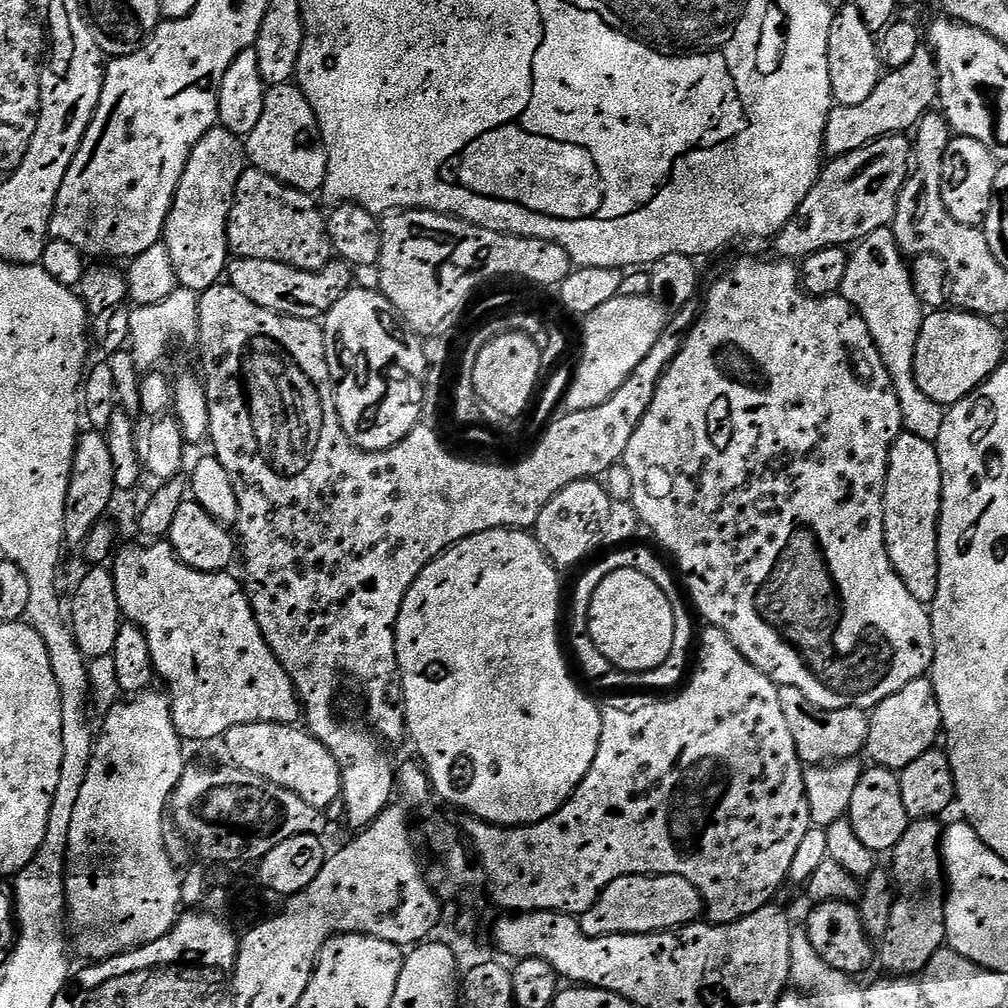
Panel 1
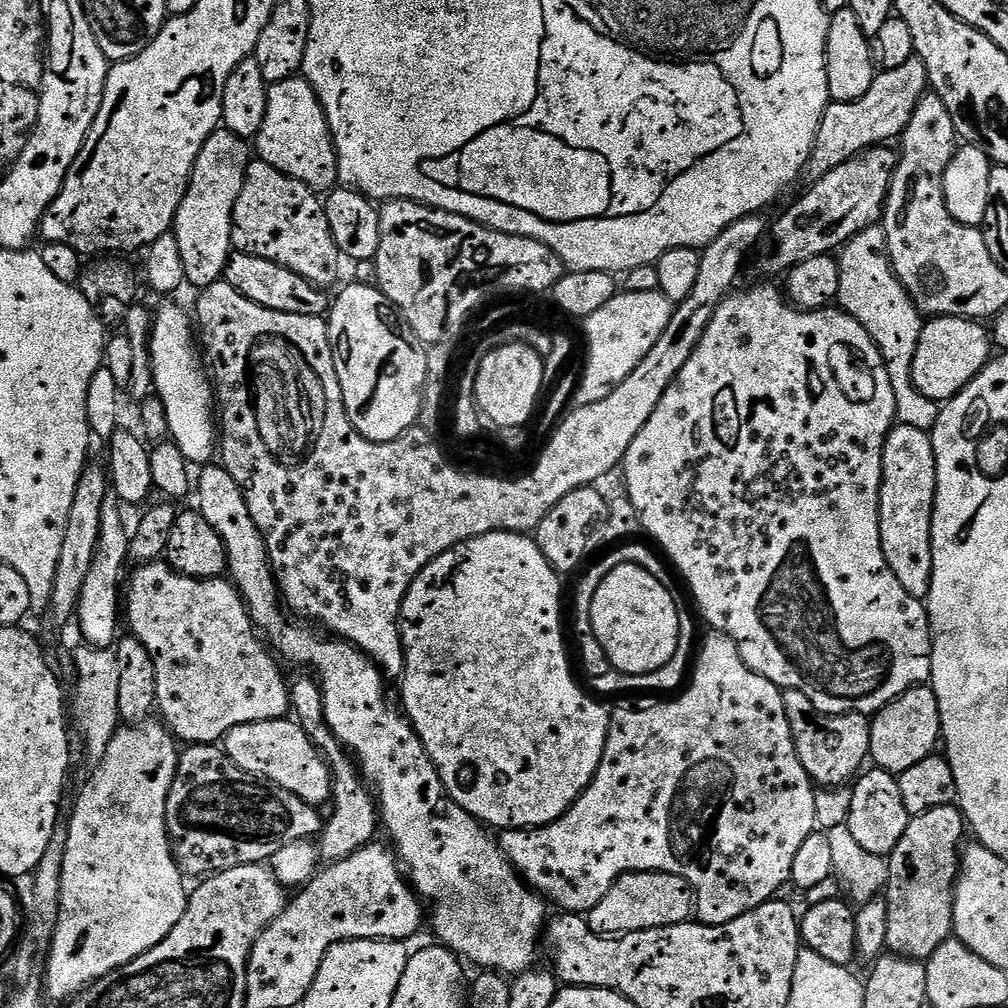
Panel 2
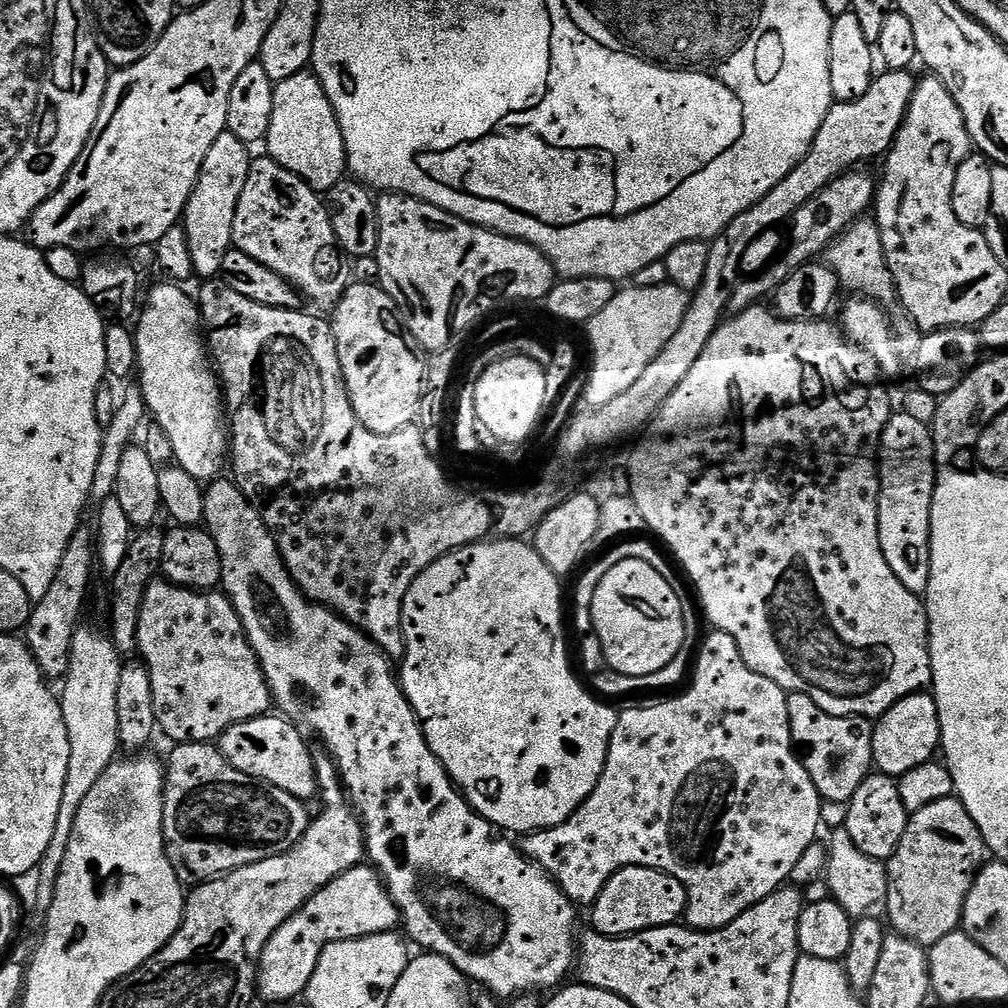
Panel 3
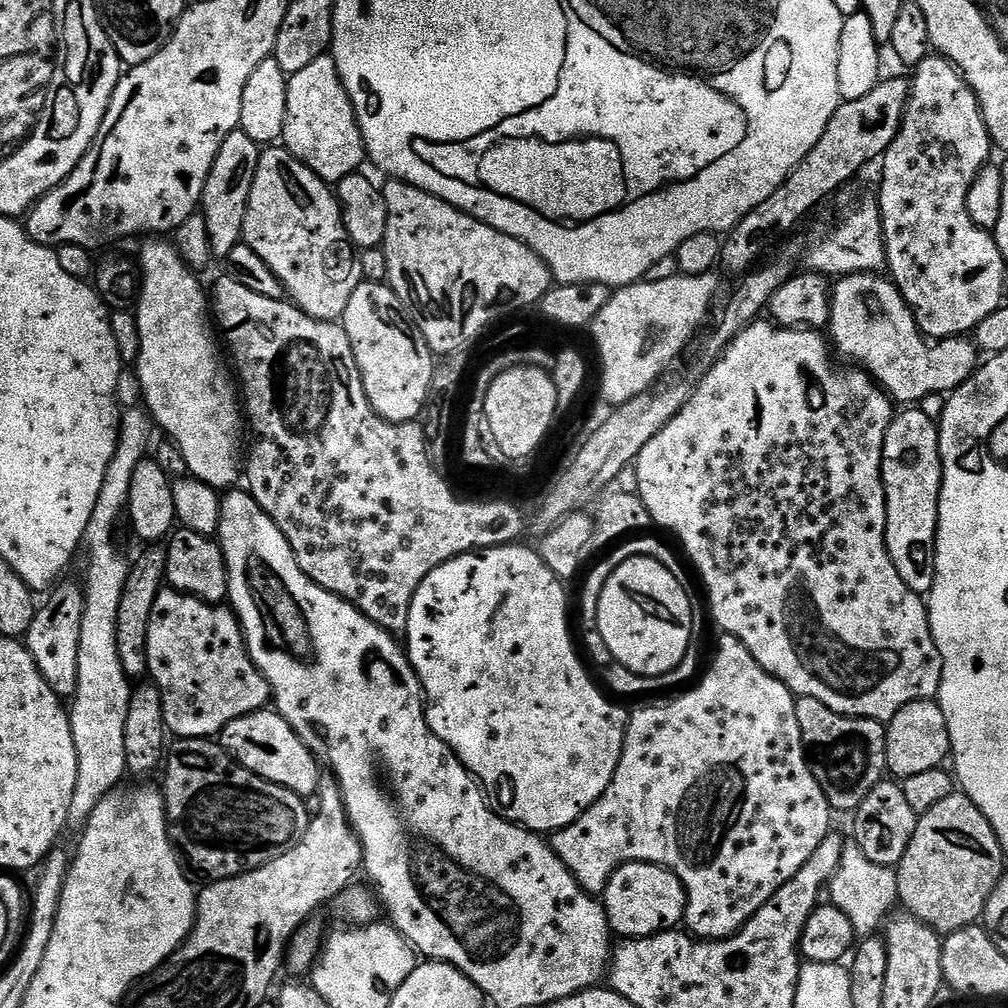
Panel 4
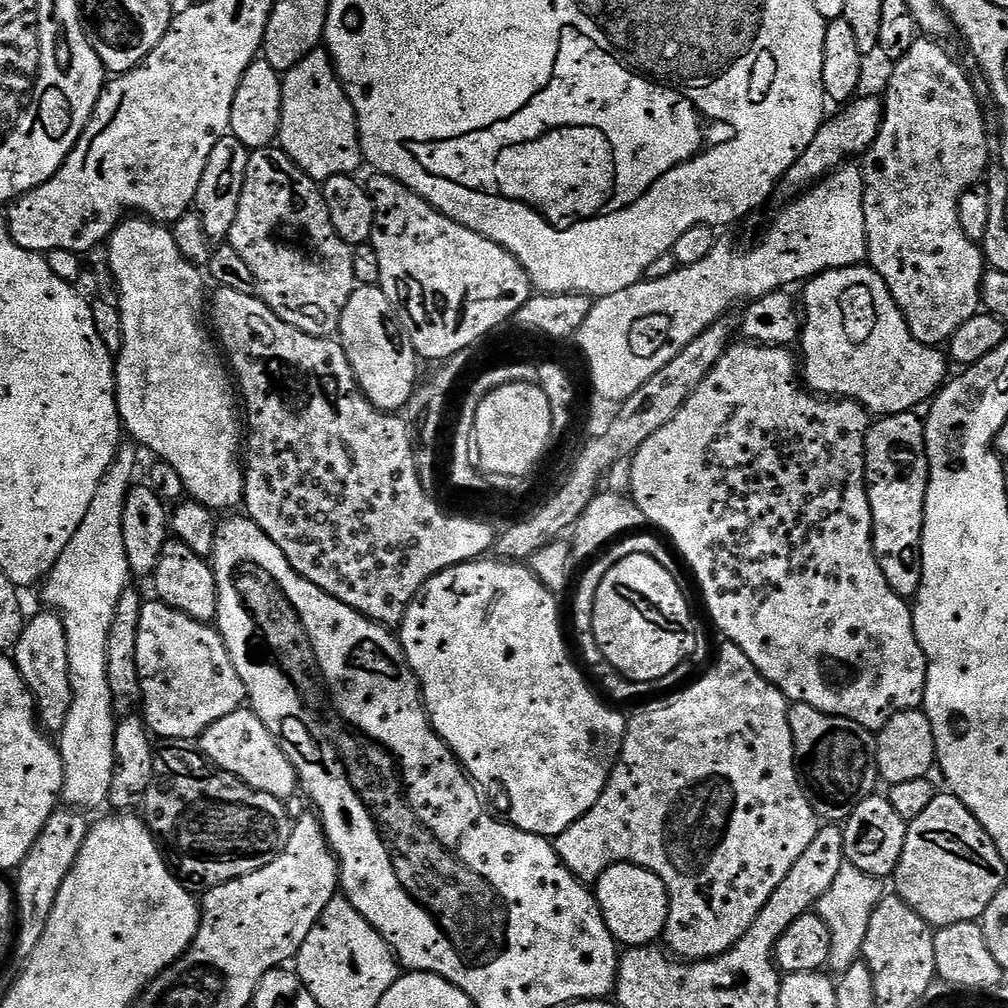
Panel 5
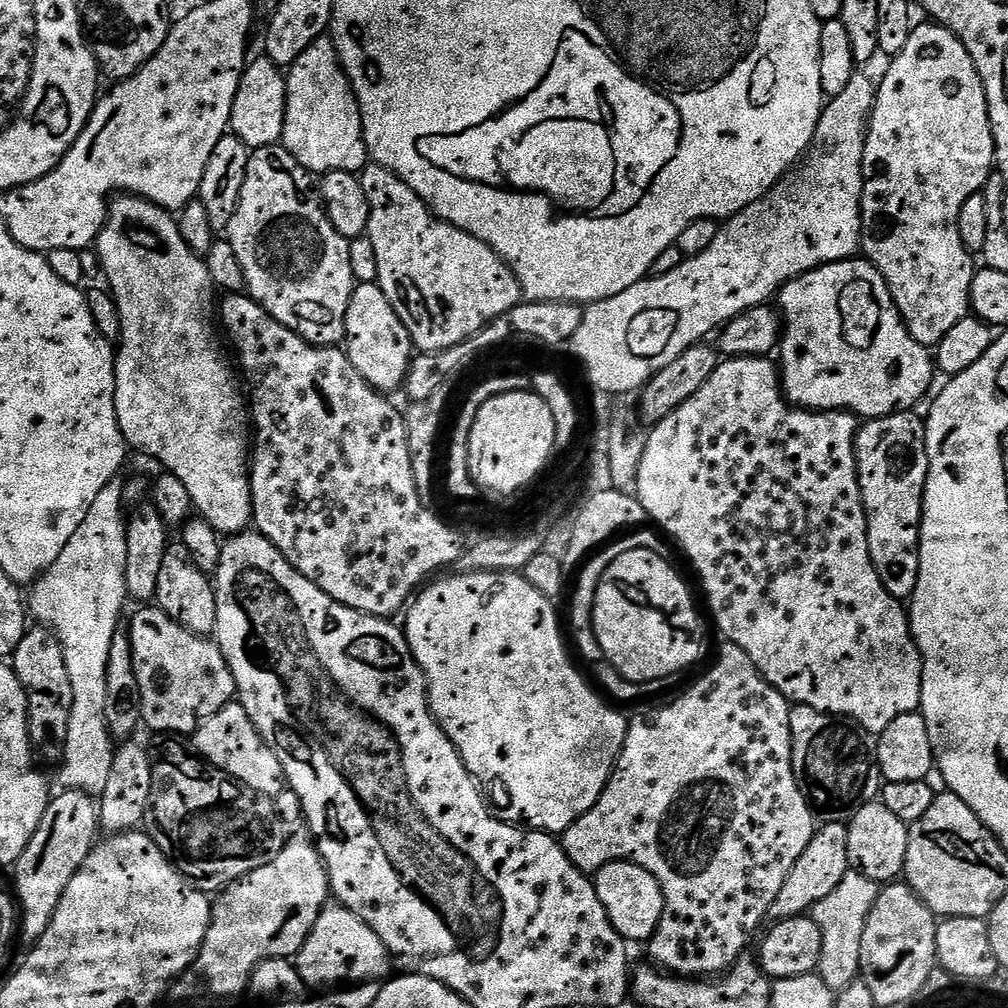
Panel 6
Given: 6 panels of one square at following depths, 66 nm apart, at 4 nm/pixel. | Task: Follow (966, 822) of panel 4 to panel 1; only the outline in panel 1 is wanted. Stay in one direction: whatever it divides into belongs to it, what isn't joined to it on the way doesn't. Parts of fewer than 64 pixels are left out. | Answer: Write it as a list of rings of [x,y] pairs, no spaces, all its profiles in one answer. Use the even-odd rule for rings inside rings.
[[[939,819],[911,821],[906,834],[902,834],[898,846],[890,853],[894,899],[889,929],[878,944],[878,964],[885,968],[885,973],[905,978],[923,973],[930,958],[934,958],[934,954],[938,954],[938,950],[945,947],[948,939],[944,913],[946,881],[940,859],[940,823]]]

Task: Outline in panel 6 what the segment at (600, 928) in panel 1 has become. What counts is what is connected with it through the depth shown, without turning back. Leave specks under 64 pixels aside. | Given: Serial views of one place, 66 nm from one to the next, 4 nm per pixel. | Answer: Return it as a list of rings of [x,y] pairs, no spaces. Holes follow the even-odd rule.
[[[615,860],[596,871],[594,883],[598,898],[602,906],[606,906],[606,914],[619,936],[623,936],[628,942],[648,942],[655,937],[652,935],[659,930],[664,912],[666,916],[666,905],[662,886],[656,881],[654,874],[650,874],[650,870],[633,864],[630,860]]]

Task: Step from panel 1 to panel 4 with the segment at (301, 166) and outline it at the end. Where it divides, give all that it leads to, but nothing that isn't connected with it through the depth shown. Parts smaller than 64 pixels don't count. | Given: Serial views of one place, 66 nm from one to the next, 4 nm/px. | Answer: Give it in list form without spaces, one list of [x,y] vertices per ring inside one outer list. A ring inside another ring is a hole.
[[[321,58],[310,62],[293,76],[287,77],[284,88],[284,125],[278,128],[278,136],[288,147],[288,152],[296,160],[301,160],[310,171],[316,175],[315,179],[320,182],[338,182],[346,178],[361,166],[362,148],[358,143],[358,129],[354,119],[351,103],[344,95],[344,88],[336,77],[336,68],[333,67],[331,59]]]

